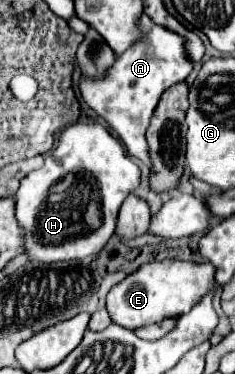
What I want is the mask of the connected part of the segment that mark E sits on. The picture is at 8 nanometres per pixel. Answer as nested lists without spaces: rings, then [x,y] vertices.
[[[165,259],[159,263],[141,265],[135,273],[127,275],[121,283],[117,283],[109,291],[107,311],[113,323],[127,329],[145,327],[169,317],[181,317],[213,287],[215,281],[213,275],[215,275],[215,267],[211,263]]]

